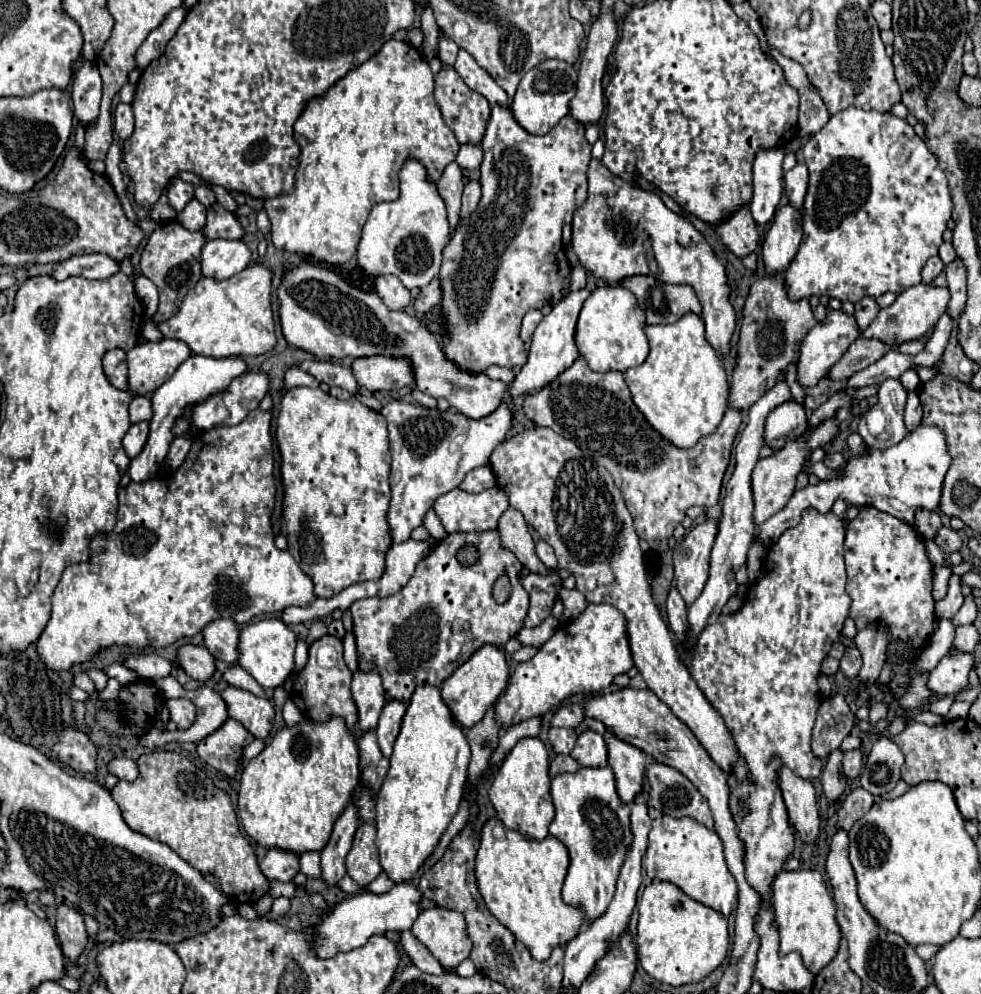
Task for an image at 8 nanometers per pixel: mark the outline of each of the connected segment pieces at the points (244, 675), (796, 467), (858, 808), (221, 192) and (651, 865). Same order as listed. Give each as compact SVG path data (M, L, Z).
M235 665L235 667L231 667L225 675L223 675L225 679L227 679L227 683L229 685L233 685L233 687L239 687L239 689L245 689L245 691L249 691L249 693L253 693L255 697L265 697L265 691L263 691L263 687L243 669L243 667L239 667L239 665Z
M829 417L829 419L825 419L823 423L819 423L817 427L811 429L809 439L803 439L803 437L793 439L793 441L785 443L779 451L775 451L771 457L759 459L757 467L753 469L753 497L755 497L753 517L755 517L757 525L767 521L771 515L775 515L777 511L781 511L787 505L787 501L795 493L795 479L803 471L805 461L811 457L811 453L815 449L827 445L835 437L837 429L839 429L839 419L837 417Z
M859 787L859 789L851 791L851 793L845 797L845 801L841 803L841 807L839 807L839 811L837 811L841 829L843 829L843 831L851 831L853 823L863 817L863 809L865 809L865 811L871 809L871 795L869 795L865 789Z
M213 185L213 191L217 193L219 203L221 203L221 205L223 205L227 211L231 211L231 213L235 213L235 211L237 211L237 207L239 207L239 205L233 201L233 197L231 197L231 195L229 195L225 189L221 189L221 187L215 187L215 185Z
M663 815L653 821L643 867L649 879L669 881L677 885L691 899L719 911L725 917L729 917L737 907L737 881L727 869L719 835L715 831L709 831L707 827L701 827L701 823L689 817L673 819L669 815Z

